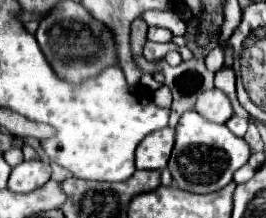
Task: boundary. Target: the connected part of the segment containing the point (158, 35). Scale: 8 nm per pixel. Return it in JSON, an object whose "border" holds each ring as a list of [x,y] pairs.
{"border":[[[150,27],[148,29],[148,41],[158,41],[158,43],[166,43],[172,39],[172,33],[168,29],[162,27]]]}

